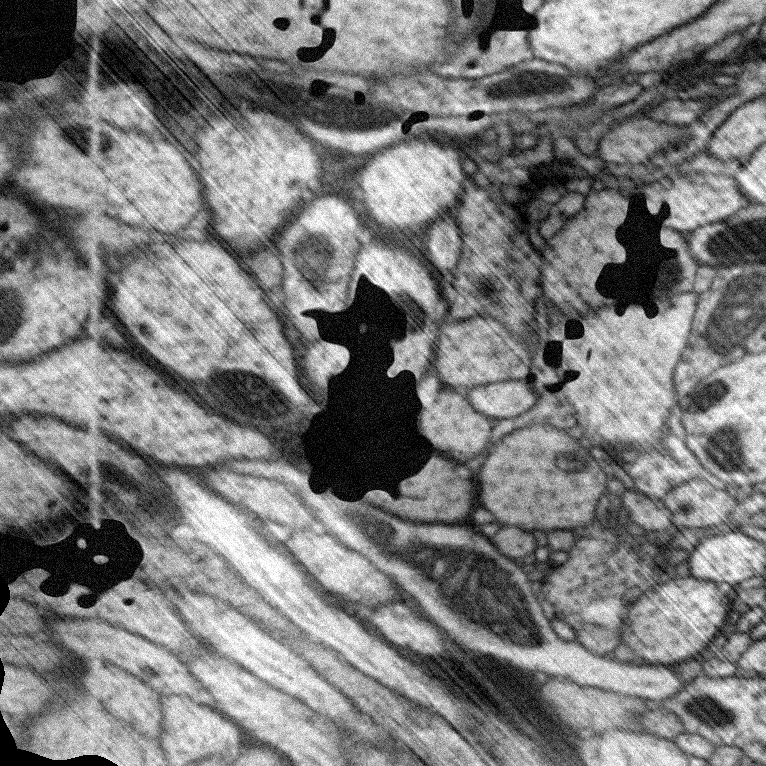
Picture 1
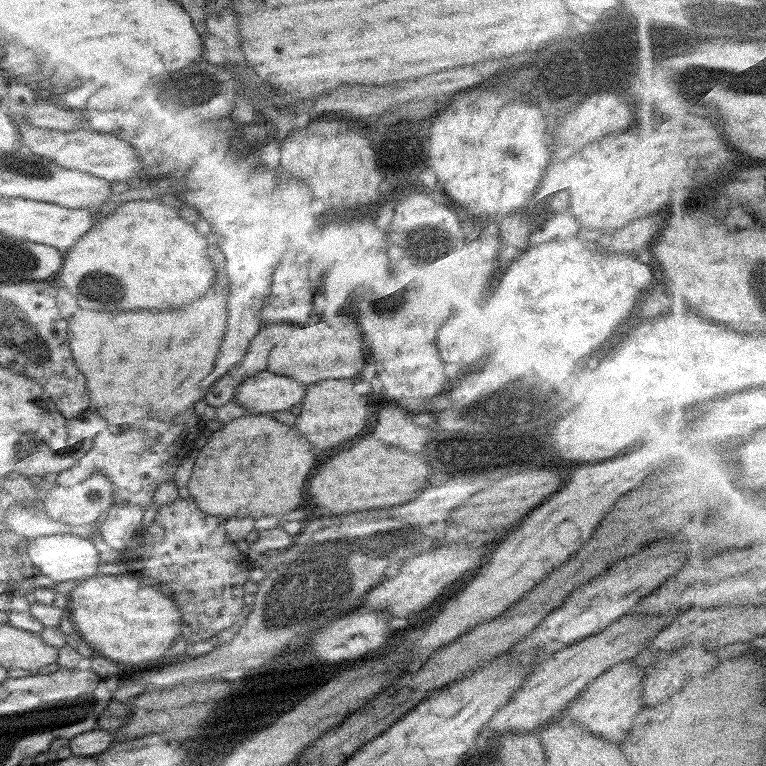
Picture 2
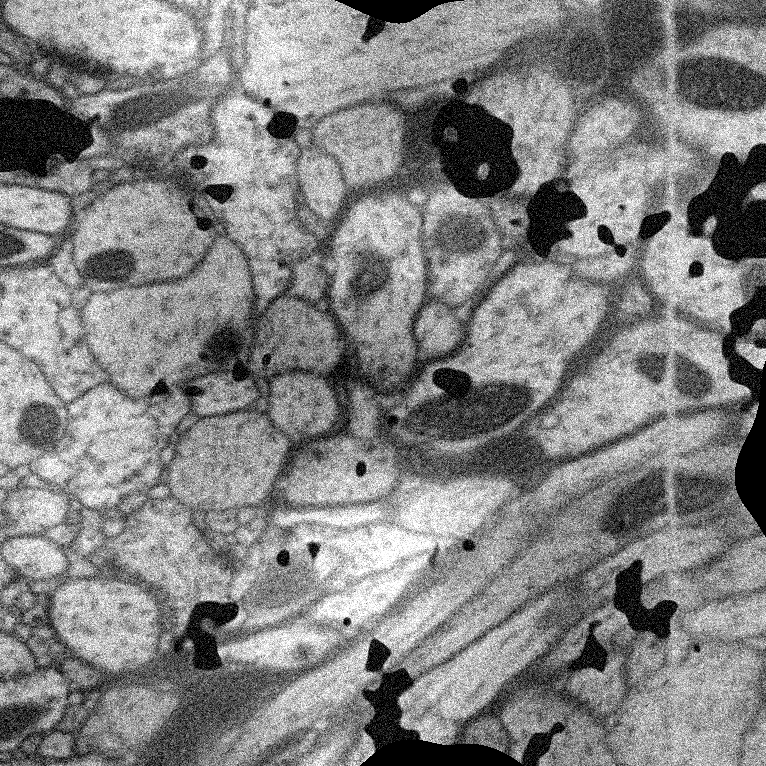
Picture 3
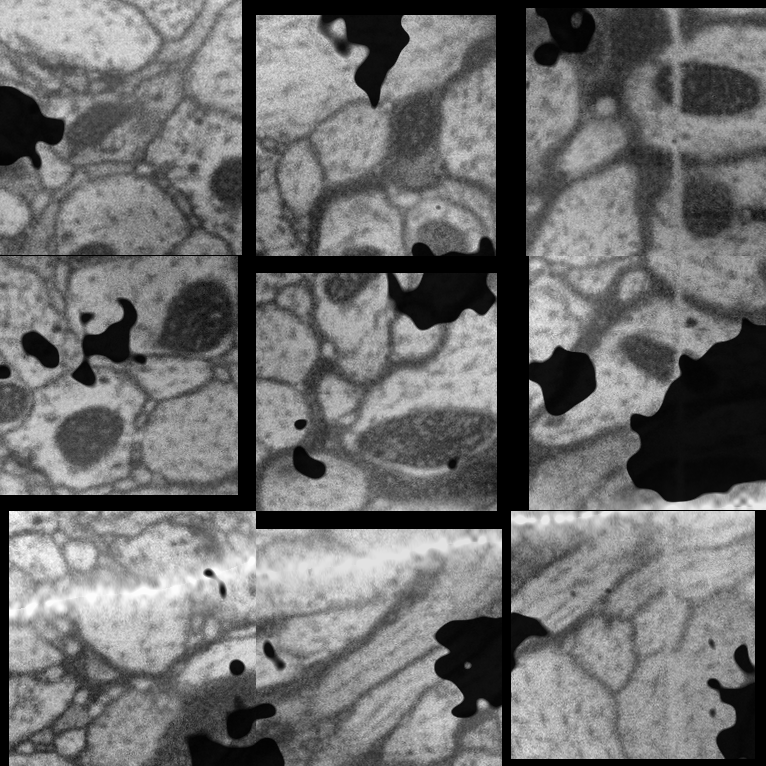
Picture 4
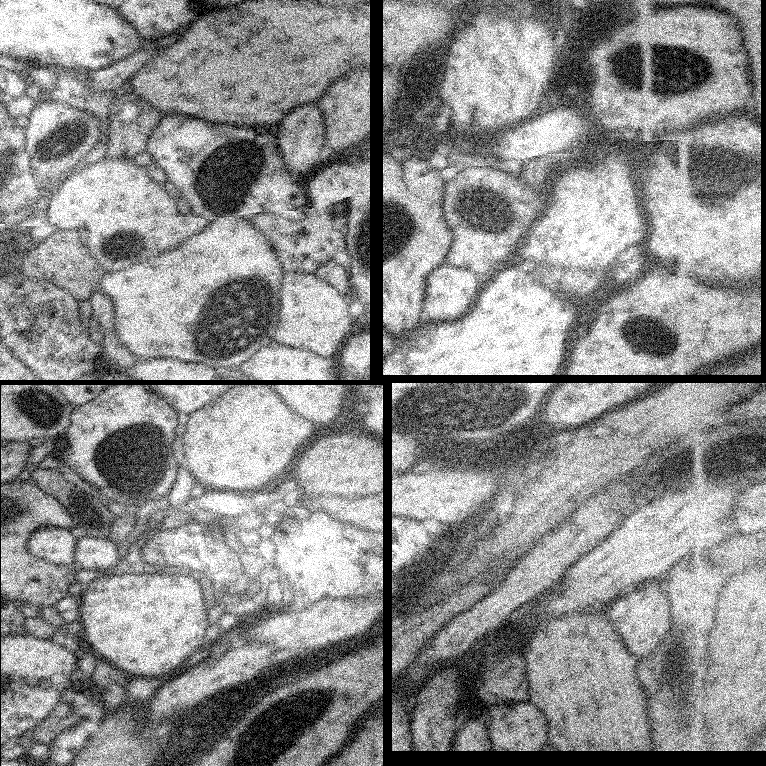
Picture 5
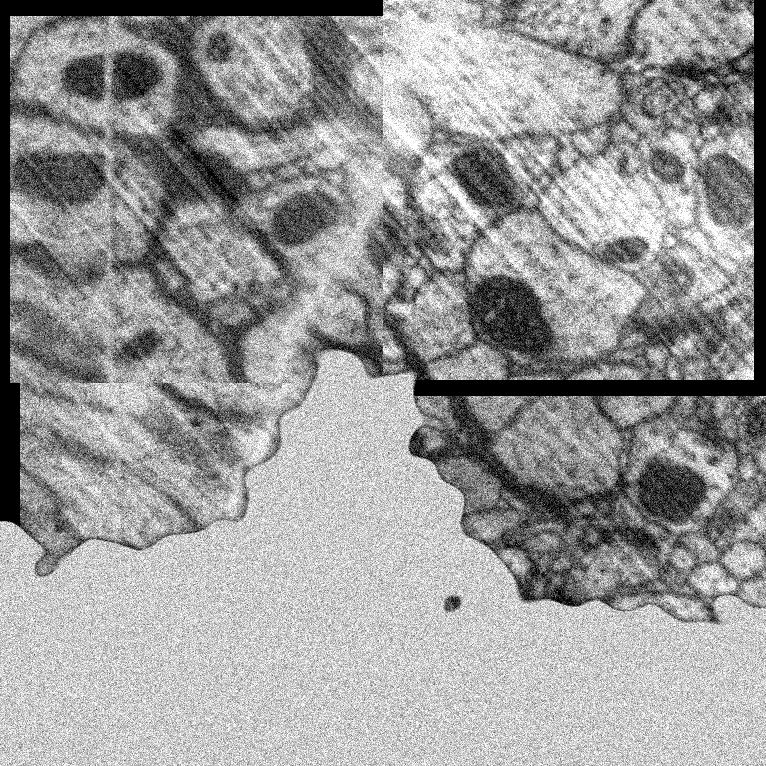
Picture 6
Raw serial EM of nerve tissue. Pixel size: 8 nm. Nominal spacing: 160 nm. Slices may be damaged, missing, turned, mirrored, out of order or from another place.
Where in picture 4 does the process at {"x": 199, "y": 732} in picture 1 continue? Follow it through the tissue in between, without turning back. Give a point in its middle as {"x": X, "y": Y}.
{"x": 605, "y": 645}

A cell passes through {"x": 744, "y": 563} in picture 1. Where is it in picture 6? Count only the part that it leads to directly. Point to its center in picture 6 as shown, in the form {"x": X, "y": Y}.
{"x": 741, "y": 559}

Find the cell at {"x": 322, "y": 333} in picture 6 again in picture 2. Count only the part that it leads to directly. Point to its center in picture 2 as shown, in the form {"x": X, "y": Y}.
{"x": 462, "y": 339}

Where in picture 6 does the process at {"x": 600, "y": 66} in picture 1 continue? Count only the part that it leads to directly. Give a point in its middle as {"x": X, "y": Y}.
{"x": 691, "y": 32}

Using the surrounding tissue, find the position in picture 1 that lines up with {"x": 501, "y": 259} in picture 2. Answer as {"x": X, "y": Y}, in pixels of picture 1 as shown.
{"x": 270, "y": 275}

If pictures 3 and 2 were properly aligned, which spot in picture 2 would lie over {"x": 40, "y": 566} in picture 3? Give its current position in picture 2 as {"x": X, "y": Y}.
{"x": 66, "y": 564}

